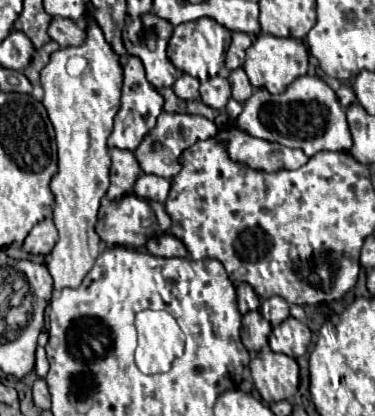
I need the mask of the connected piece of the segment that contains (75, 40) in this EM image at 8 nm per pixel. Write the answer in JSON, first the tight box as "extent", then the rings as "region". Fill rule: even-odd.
{"extent":[49,18,85,48],"region":[[[53,18],[49,24],[49,36],[61,46],[61,48],[69,48],[69,46],[81,46],[83,38],[85,38],[85,28],[79,26],[73,20],[67,18]]]}

